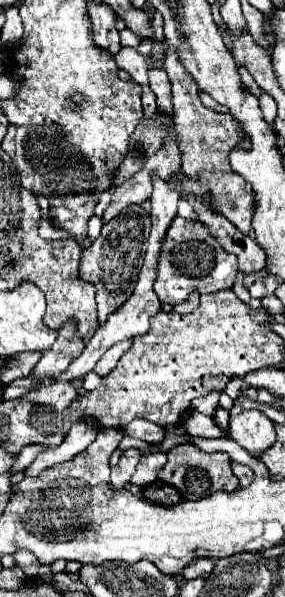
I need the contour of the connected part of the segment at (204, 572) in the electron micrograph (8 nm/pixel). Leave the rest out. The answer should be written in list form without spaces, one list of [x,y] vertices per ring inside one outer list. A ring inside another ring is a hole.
[[[193,559],[193,563],[189,563],[185,569],[183,569],[183,577],[185,579],[195,579],[195,577],[207,577],[211,571],[213,571],[213,565],[215,561],[213,559]]]

